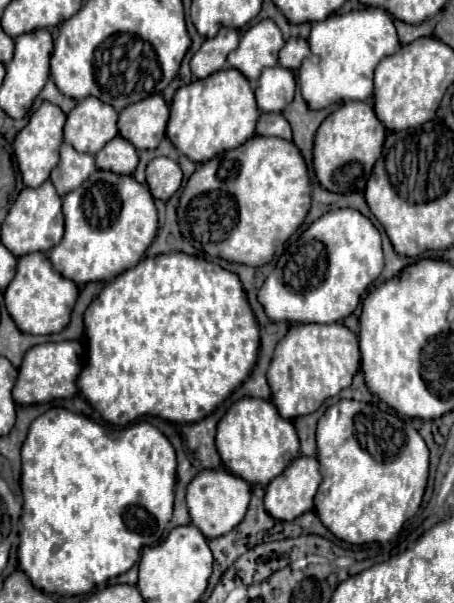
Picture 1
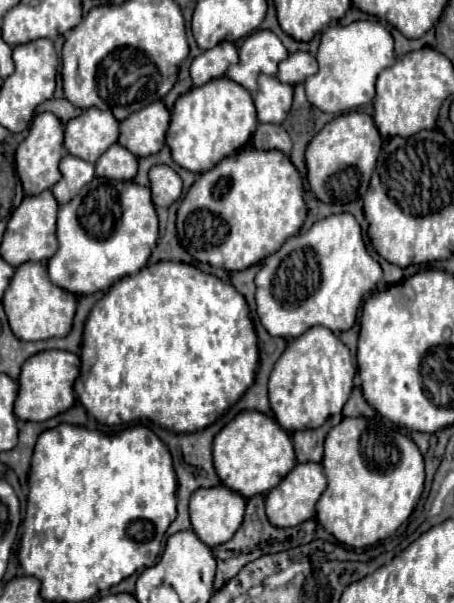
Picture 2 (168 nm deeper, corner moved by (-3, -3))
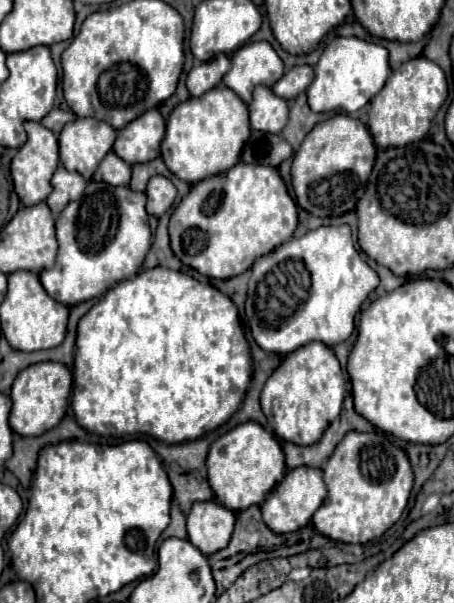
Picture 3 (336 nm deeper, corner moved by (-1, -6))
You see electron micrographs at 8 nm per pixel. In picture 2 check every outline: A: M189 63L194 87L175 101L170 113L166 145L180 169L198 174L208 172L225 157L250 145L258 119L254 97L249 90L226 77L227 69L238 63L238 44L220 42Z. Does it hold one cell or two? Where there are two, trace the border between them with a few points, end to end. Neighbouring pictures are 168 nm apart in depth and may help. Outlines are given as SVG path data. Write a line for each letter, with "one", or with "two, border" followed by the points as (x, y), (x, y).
A: two, border (225, 76), (216, 77), (206, 83), (194, 86)

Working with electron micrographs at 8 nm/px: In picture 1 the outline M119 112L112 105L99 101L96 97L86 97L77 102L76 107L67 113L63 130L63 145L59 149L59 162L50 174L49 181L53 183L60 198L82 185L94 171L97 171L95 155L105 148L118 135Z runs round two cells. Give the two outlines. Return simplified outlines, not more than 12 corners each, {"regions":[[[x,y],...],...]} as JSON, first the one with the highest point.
{"regions":[[[86,97],[63,142],[95,156],[118,135],[119,112]],[[63,142],[50,174],[60,198],[97,171],[95,156]]]}

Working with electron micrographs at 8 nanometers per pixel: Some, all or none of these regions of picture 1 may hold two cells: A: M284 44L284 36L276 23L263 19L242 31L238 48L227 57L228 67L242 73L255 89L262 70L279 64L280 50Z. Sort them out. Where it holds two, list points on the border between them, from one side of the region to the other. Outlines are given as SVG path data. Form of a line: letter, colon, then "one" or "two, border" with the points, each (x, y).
A: one

